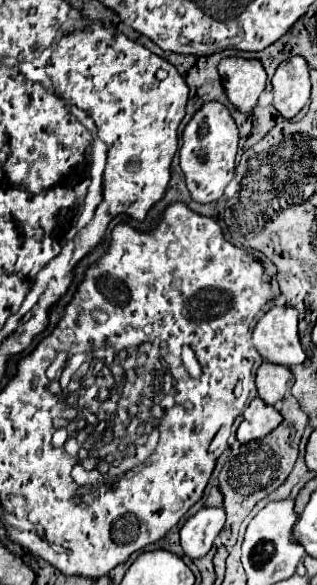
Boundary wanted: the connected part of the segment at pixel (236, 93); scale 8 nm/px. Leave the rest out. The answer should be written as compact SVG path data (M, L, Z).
M228 56L218 64L218 72L222 76L230 102L238 110L250 112L256 106L258 96L266 86L266 72L262 62L256 58L248 60L248 58Z

